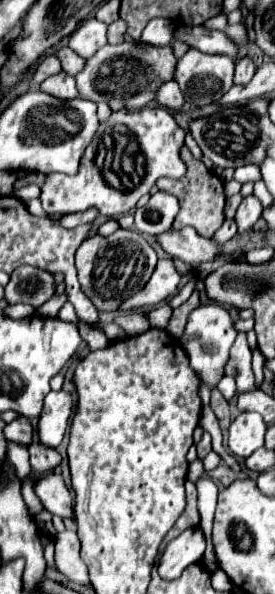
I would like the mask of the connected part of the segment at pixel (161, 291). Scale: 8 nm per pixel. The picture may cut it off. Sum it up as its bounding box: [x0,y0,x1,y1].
[120,259,182,311]

